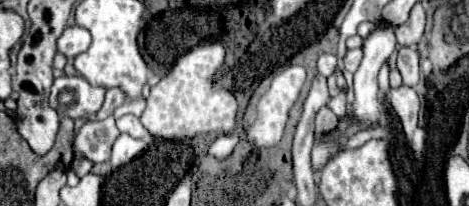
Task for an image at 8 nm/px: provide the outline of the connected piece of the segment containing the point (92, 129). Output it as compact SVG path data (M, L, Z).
M107 117L103 121L89 119L73 137L71 149L73 153L81 153L85 159L93 163L107 161L111 155L111 145L117 139L119 129L115 125L115 117Z

